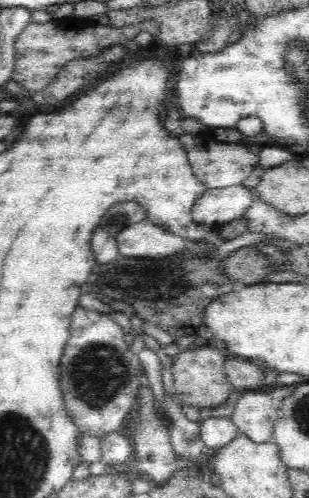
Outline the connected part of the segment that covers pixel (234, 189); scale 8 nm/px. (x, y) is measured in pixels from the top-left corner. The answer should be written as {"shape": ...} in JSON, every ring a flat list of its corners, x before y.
{"shape":[[243,183,224,188,206,188,192,209,192,218,204,226,232,222,252,206,252,188]]}

